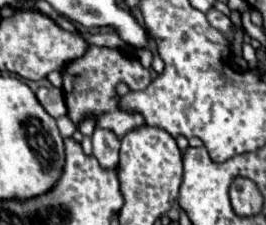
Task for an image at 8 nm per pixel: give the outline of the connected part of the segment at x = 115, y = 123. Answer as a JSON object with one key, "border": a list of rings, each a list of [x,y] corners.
{"border":[[[91,45],[83,57],[71,61],[63,69],[63,91],[67,101],[67,115],[71,117],[71,121],[77,123],[87,115],[97,115],[99,117],[97,125],[105,125],[105,129],[113,129],[117,137],[121,137],[125,129],[133,129],[133,125],[141,125],[143,121],[141,115],[129,115],[117,109],[119,97],[115,93],[115,85],[121,81],[127,83],[131,91],[141,91],[145,89],[145,85],[149,85],[151,75],[145,67],[141,67],[137,59],[127,57],[123,51],[111,51]]]}

